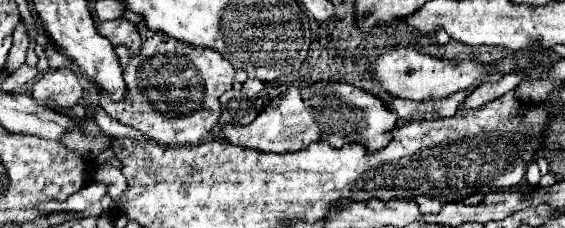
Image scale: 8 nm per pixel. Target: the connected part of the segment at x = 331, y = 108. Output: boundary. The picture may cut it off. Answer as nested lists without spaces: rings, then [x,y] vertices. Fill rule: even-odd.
[[[312,82],[310,86],[292,86],[272,98],[270,104],[254,118],[254,122],[246,126],[224,126],[214,134],[214,138],[222,138],[242,148],[276,154],[300,150],[316,140],[328,140],[332,146],[362,144],[368,152],[376,152],[390,144],[398,116],[396,112],[388,110],[378,96],[342,82],[330,84],[332,88],[320,86],[320,82]],[[336,138],[340,138],[340,144],[334,142]]]

